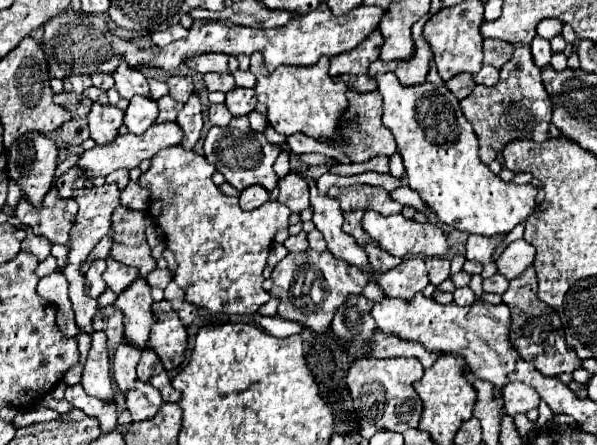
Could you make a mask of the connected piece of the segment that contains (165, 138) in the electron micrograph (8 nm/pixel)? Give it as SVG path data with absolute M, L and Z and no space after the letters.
M170 122L170 124L154 124L150 126L150 130L146 130L144 134L136 136L136 134L124 134L124 136L118 136L118 140L114 140L114 144L106 144L106 146L94 146L92 150L84 150L78 158L78 168L86 172L86 176L90 176L92 180L96 176L108 176L110 172L118 170L118 168L126 168L126 170L132 170L136 168L142 160L146 158L152 158L158 150L162 148L168 148L168 146L176 146L178 142L182 140L182 130L176 126L176 122Z

